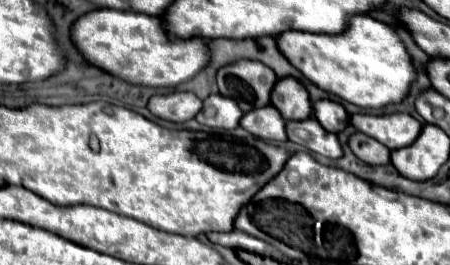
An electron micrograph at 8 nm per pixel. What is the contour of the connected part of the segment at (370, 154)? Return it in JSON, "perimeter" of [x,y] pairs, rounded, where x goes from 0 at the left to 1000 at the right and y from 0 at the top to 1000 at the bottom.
{"perimeter":[[[784,502],[776,517],[776,555],[816,623],[860,623],[864,615],[869,570],[851,540],[824,525],[820,509]]]}

